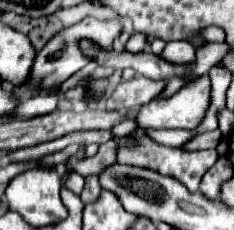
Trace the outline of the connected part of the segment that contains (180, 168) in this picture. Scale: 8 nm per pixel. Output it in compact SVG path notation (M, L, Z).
M144 130L134 132L138 146L134 148L120 148L118 150L118 160L122 160L122 164L138 164L142 168L154 168L162 174L174 176L176 180L182 180L182 184L186 184L186 188L190 188L190 192L196 192L200 186L202 176L206 174L206 170L216 162L218 152L216 150L200 150L200 152L186 152L182 148L168 148L168 146L160 146L156 142L152 142Z

